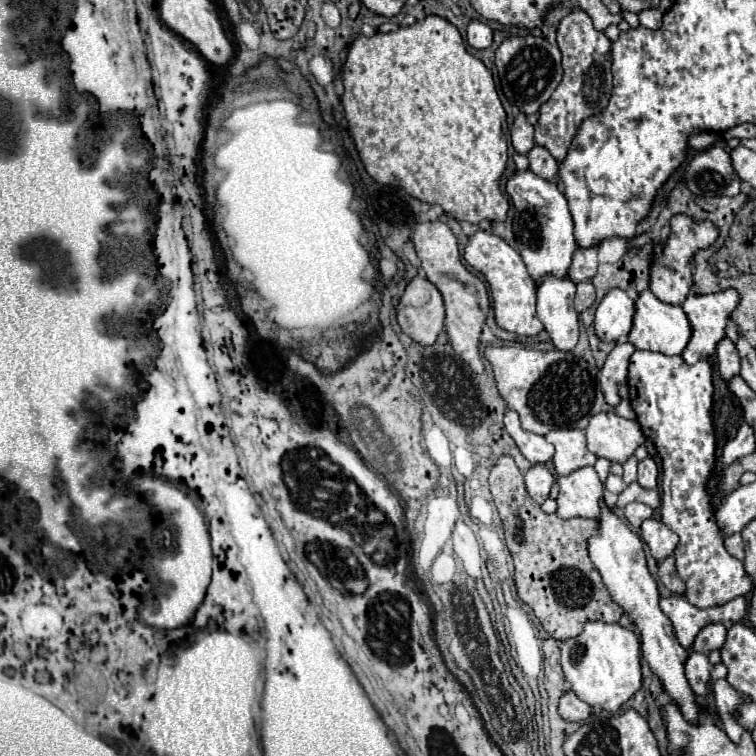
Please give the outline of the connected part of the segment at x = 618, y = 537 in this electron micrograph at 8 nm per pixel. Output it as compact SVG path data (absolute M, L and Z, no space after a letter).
M600 502L600 508L602 508L600 516L596 518L598 534L588 538L590 560L598 568L600 576L610 592L610 598L618 606L624 608L624 612L630 616L630 620L638 628L640 642L642 642L642 656L650 664L652 672L662 680L670 698L678 700L678 704L682 704L682 714L686 716L686 720L694 720L694 716L698 716L698 704L694 704L694 692L686 684L686 676L682 672L682 660L686 660L688 650L678 644L670 620L658 606L660 594L656 588L656 580L648 572L642 540L638 534L628 530L628 526L604 502Z

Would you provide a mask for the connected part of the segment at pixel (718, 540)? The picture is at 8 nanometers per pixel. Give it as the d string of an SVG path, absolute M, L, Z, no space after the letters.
M636 350L630 356L628 388L630 388L632 408L638 414L636 420L640 422L644 436L648 436L654 442L662 458L660 512L662 512L662 522L680 536L680 542L674 550L674 558L676 558L676 572L686 584L688 602L698 608L710 608L710 606L724 606L738 596L750 594L754 588L754 582L752 578L748 578L744 564L726 552L722 534L716 526L716 518L710 508L710 496L706 492L706 482L714 470L714 448L716 448L716 438L714 438L712 418L710 418L712 394L714 394L710 364L706 360L700 360L688 366L680 356L666 356L660 352Z

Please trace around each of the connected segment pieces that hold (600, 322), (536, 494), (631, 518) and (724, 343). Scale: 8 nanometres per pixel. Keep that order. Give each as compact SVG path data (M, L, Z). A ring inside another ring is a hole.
M610 290L596 306L594 328L602 342L618 342L628 336L634 318L634 300L624 290Z
M534 464L526 472L524 480L526 480L526 490L532 496L532 500L542 504L550 494L550 488L554 484L554 474L550 472L550 468L546 464Z
M632 502L632 504L628 504L628 506L624 508L624 514L626 514L628 522L638 530L640 524L642 524L646 518L652 518L654 510L652 510L650 506L642 504L642 502Z
M722 338L716 346L716 356L718 356L718 368L724 380L730 380L730 376L736 376L740 372L740 360L738 352L734 348L734 342L728 338Z

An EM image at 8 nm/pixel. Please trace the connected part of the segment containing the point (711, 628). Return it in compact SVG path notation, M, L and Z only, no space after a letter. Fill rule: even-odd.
M722 622L708 624L698 632L698 636L692 644L692 650L702 652L702 654L708 654L712 650L720 650L724 644L724 638L726 638L726 628Z

